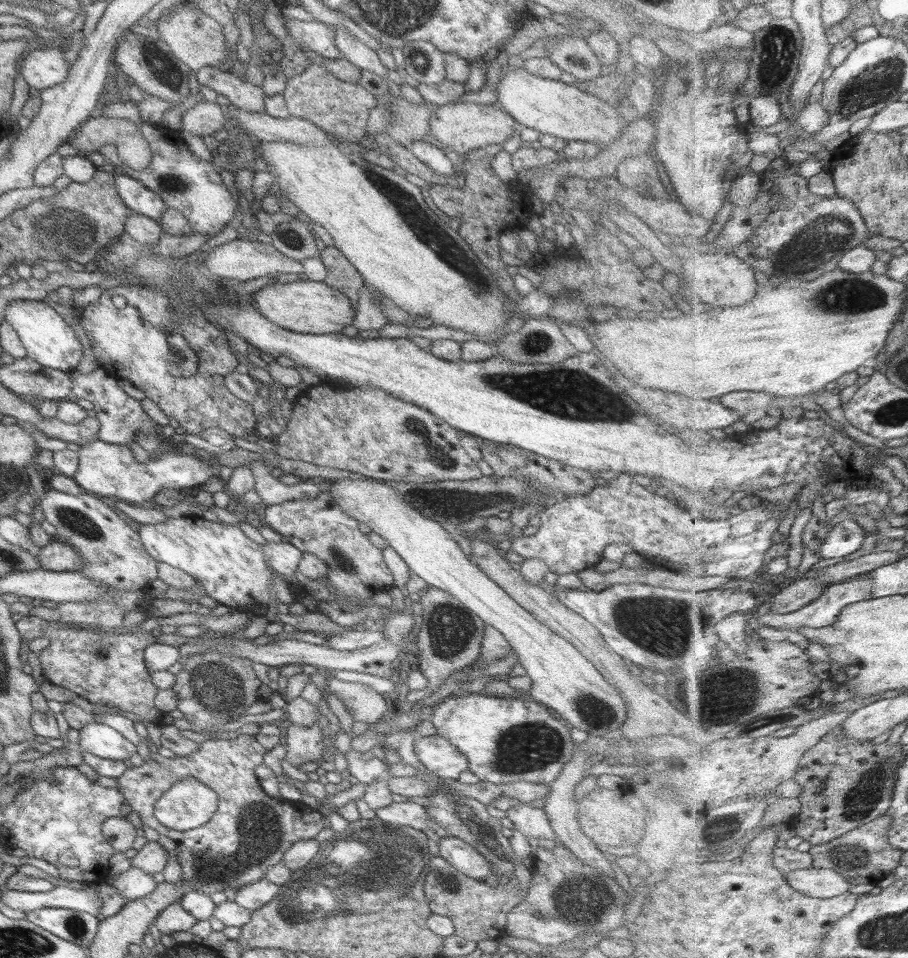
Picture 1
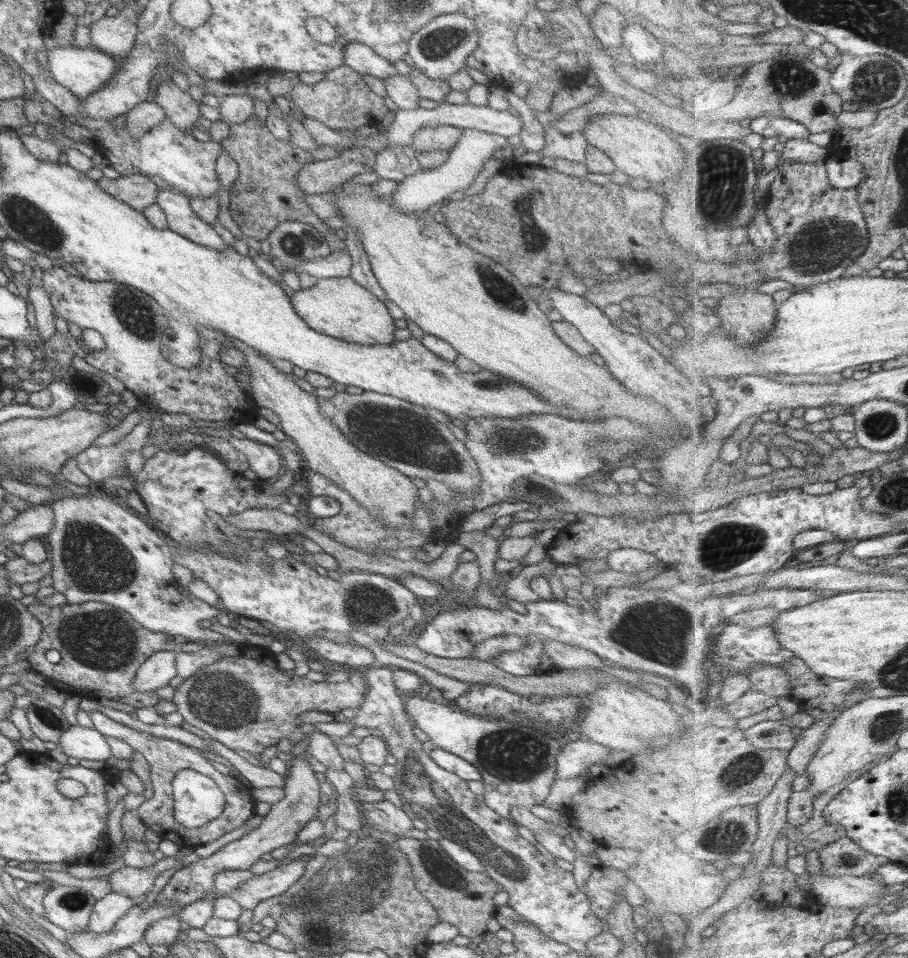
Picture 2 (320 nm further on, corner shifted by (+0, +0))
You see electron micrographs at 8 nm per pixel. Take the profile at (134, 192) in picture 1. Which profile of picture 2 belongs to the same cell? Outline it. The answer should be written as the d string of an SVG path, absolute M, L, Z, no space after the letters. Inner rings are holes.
M168 189L158 190L154 202L165 213L166 228L199 246L213 250L231 248L215 233L212 225L203 222L189 206L189 198Z

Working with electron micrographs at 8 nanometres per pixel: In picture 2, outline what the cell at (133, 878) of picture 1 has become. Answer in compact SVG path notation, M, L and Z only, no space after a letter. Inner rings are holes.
M109 893L101 900L95 900L85 932L89 935L101 935L113 928L113 924L131 908L138 900L129 899L123 895Z

